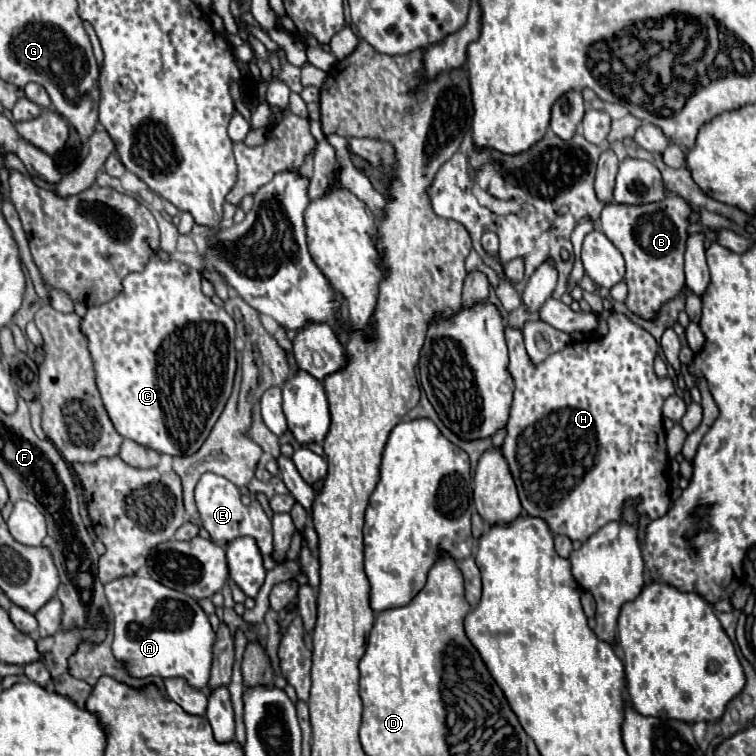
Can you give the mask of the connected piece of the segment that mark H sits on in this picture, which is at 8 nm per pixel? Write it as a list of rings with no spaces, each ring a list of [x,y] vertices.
[[[611,314],[611,324],[609,324],[609,332],[607,336],[599,336],[599,338],[589,338],[583,342],[569,342],[563,350],[551,354],[547,360],[533,364],[525,344],[523,344],[523,334],[517,328],[505,326],[505,342],[509,348],[509,372],[515,378],[515,386],[517,386],[517,394],[513,396],[513,404],[511,404],[511,416],[509,416],[509,424],[507,424],[507,436],[505,442],[501,446],[501,454],[505,456],[511,476],[517,484],[517,492],[519,492],[519,500],[523,510],[529,516],[535,518],[543,518],[549,526],[549,530],[553,534],[561,534],[571,538],[573,542],[587,542],[599,528],[603,528],[609,522],[617,522],[623,518],[623,510],[627,506],[627,500],[639,500],[635,504],[635,512],[637,514],[655,514],[663,516],[669,508],[669,478],[667,478],[667,448],[665,448],[665,430],[663,430],[663,414],[661,414],[661,406],[665,402],[667,396],[675,394],[673,382],[669,378],[657,378],[653,372],[653,360],[657,356],[659,344],[655,342],[655,338],[645,332],[641,326],[635,326],[627,316],[623,314]]]

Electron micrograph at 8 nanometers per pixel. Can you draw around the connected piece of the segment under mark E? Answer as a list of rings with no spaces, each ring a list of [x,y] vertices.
[[[203,474],[195,486],[195,502],[201,514],[201,526],[211,534],[213,542],[221,542],[221,540],[231,542],[241,536],[251,536],[257,542],[263,556],[273,554],[273,532],[271,532],[269,516],[263,512],[261,504],[255,498],[251,500],[249,506],[243,506],[239,488],[235,484],[231,484],[229,480],[217,474]]]

